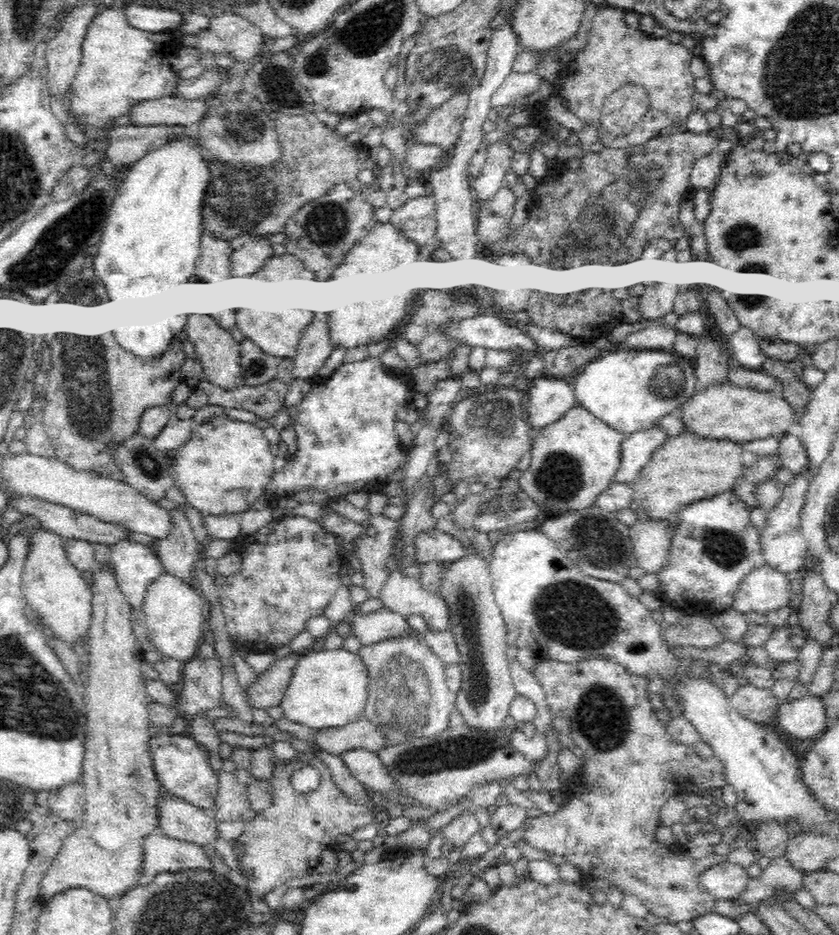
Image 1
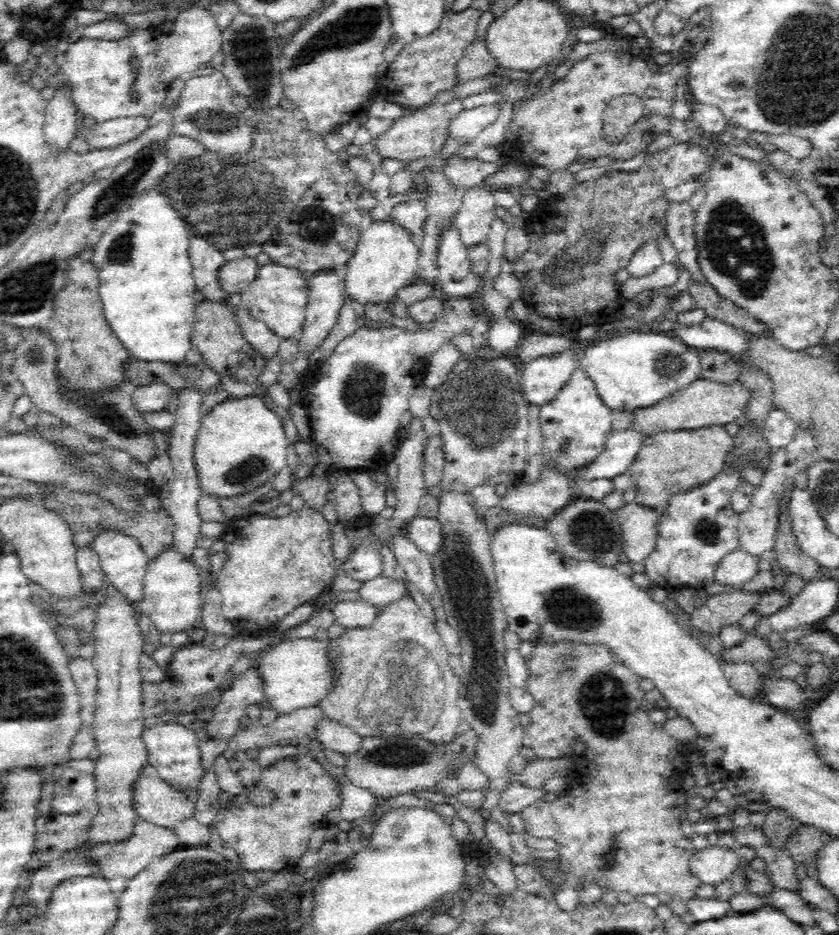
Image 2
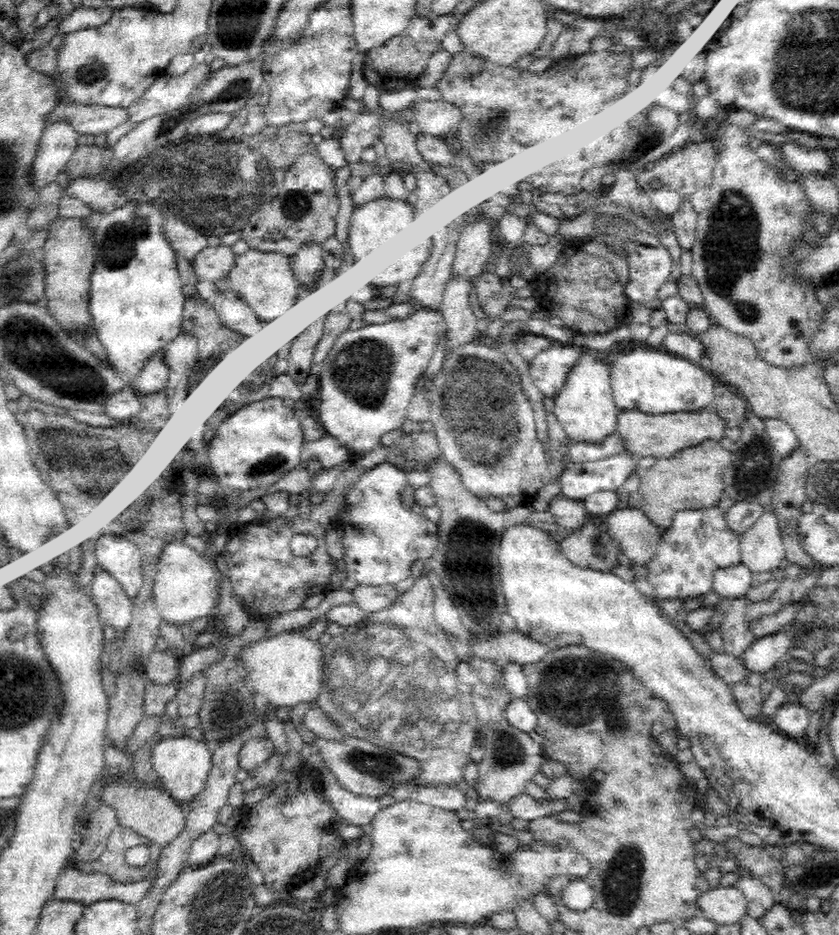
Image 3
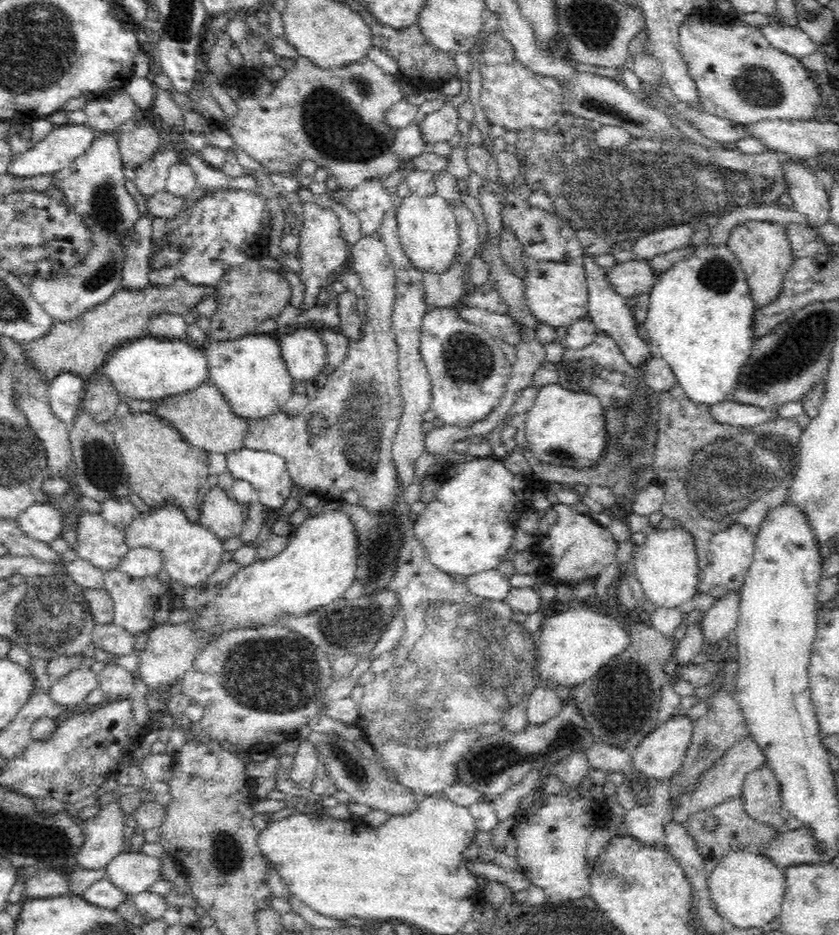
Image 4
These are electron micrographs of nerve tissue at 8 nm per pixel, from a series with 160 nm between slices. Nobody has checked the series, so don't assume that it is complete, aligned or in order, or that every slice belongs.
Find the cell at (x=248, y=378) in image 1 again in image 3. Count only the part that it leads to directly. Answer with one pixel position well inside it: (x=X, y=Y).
(x=234, y=312)

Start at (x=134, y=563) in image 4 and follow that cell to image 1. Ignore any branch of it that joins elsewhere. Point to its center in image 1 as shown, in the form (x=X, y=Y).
(x=766, y=589)

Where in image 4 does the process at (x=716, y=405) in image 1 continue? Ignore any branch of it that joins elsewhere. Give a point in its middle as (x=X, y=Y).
(x=204, y=418)

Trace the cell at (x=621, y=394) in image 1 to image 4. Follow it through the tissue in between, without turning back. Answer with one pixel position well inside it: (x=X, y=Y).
(x=149, y=367)

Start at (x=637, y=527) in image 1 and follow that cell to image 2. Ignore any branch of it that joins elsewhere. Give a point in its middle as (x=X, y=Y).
(x=640, y=525)

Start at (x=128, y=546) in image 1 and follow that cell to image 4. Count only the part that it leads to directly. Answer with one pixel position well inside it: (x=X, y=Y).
(x=730, y=552)

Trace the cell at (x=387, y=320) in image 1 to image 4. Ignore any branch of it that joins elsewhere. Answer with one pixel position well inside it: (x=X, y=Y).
(x=426, y=226)

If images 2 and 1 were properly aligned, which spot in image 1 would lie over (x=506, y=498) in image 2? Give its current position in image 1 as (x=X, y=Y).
(x=504, y=504)

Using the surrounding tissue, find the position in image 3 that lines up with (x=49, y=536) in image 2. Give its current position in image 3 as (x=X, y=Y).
(x=49, y=526)

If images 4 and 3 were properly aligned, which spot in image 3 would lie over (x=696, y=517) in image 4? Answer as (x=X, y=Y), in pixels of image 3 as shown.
(x=151, y=525)

